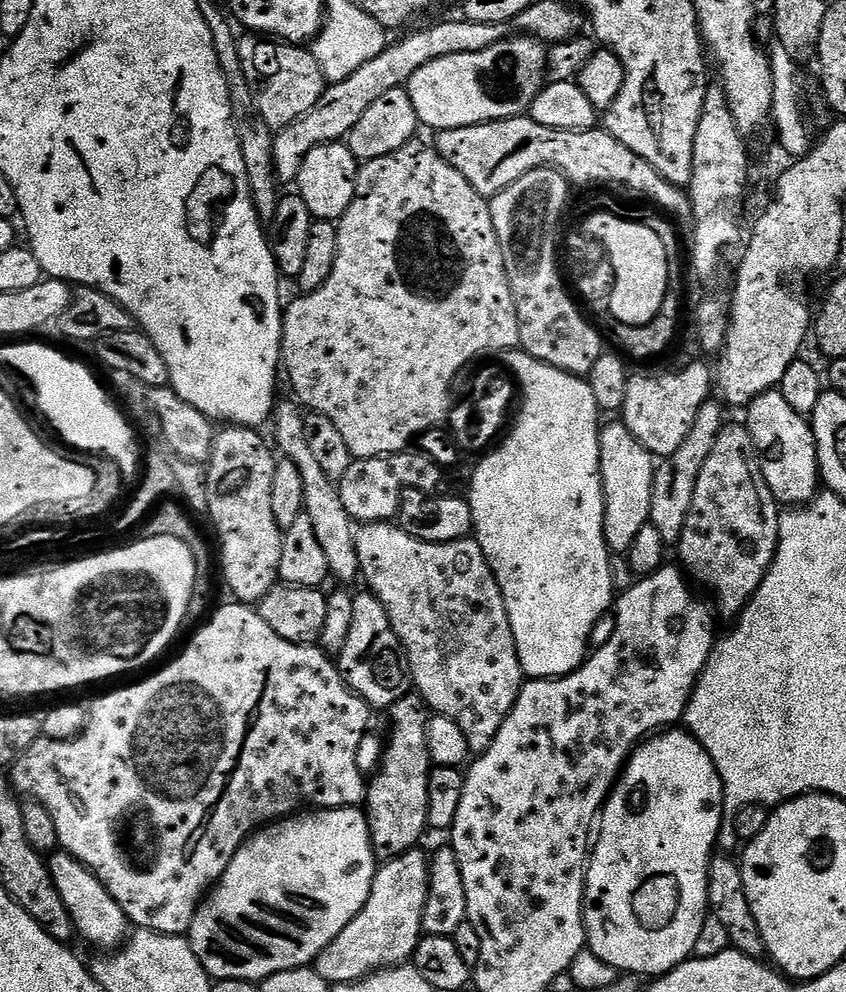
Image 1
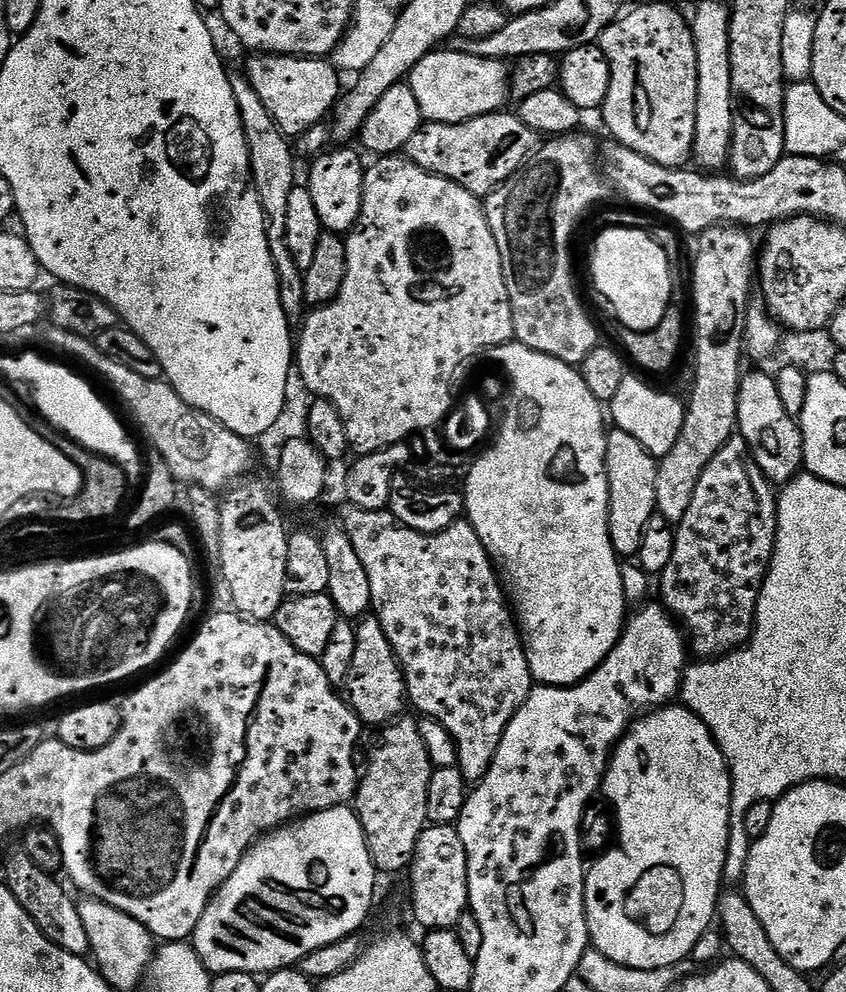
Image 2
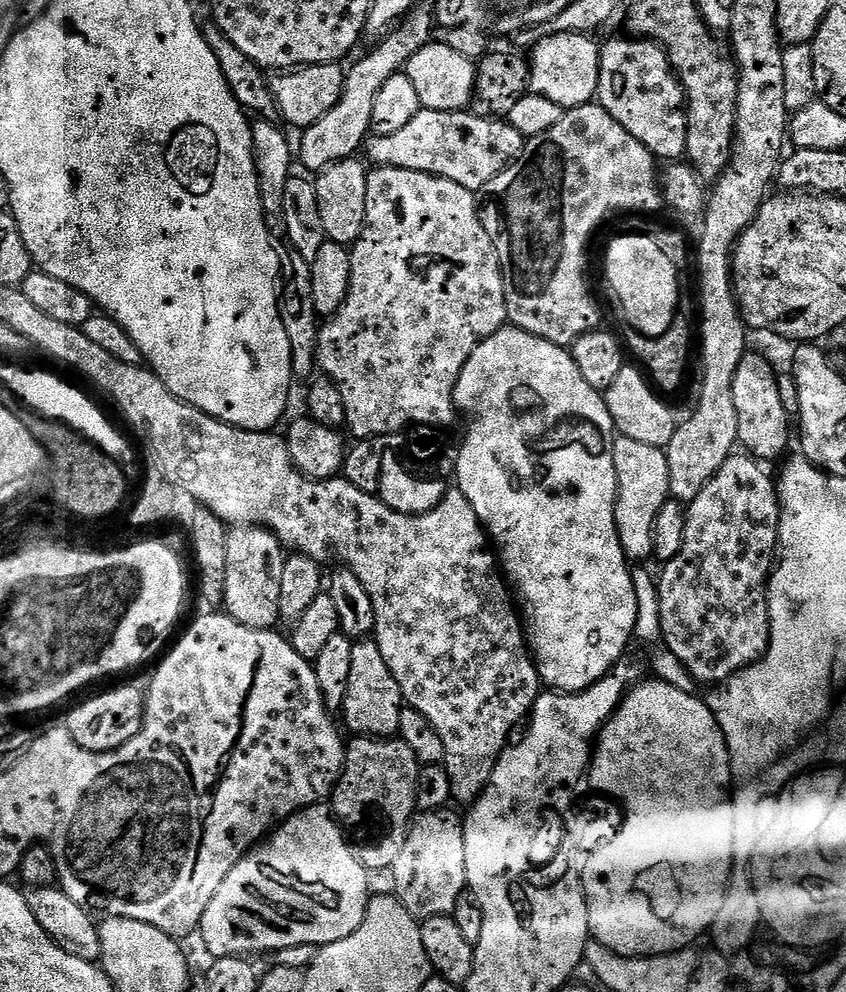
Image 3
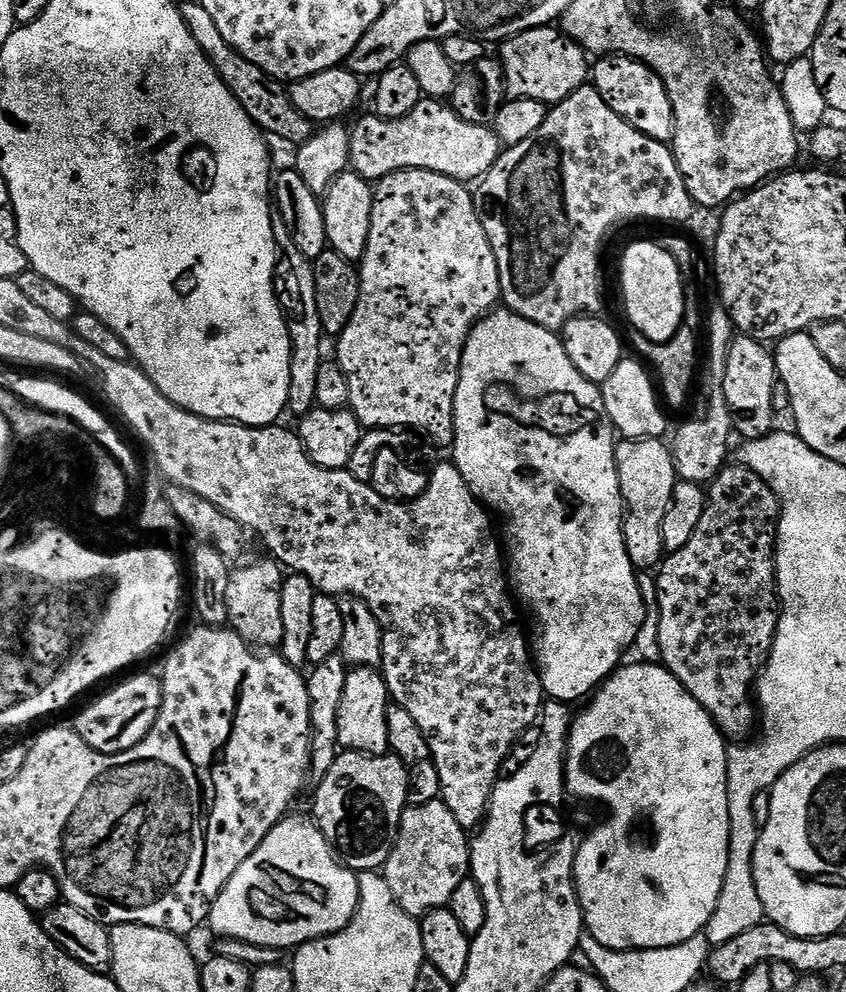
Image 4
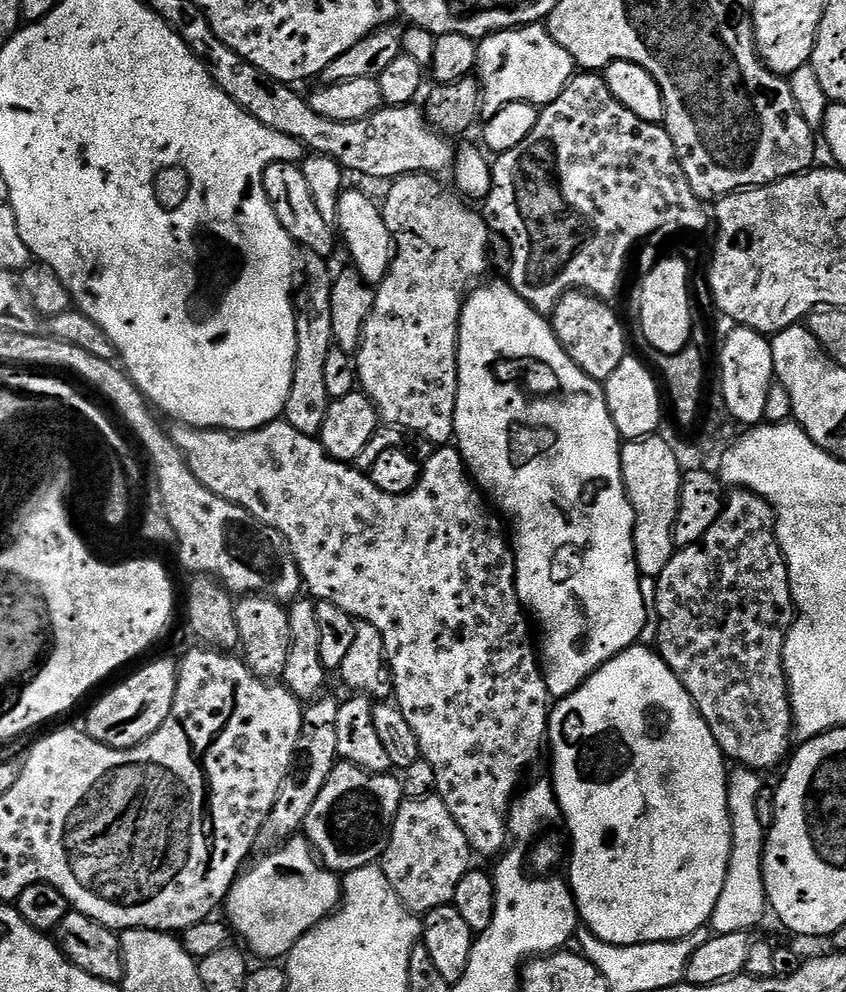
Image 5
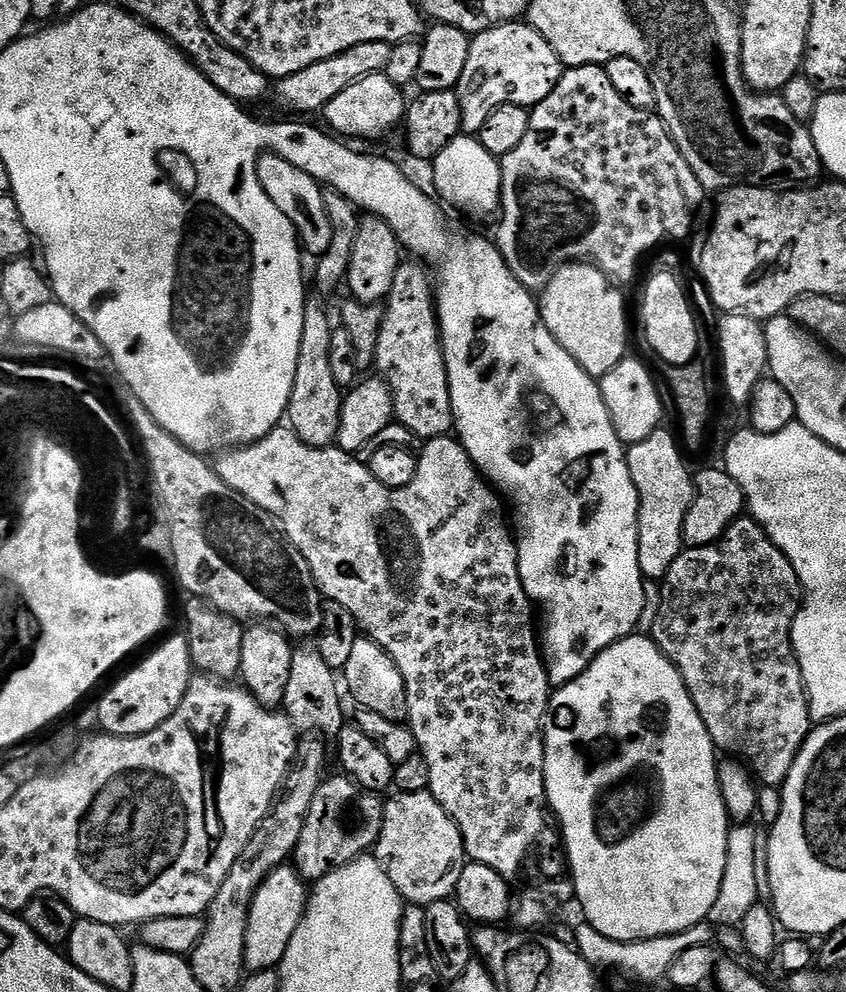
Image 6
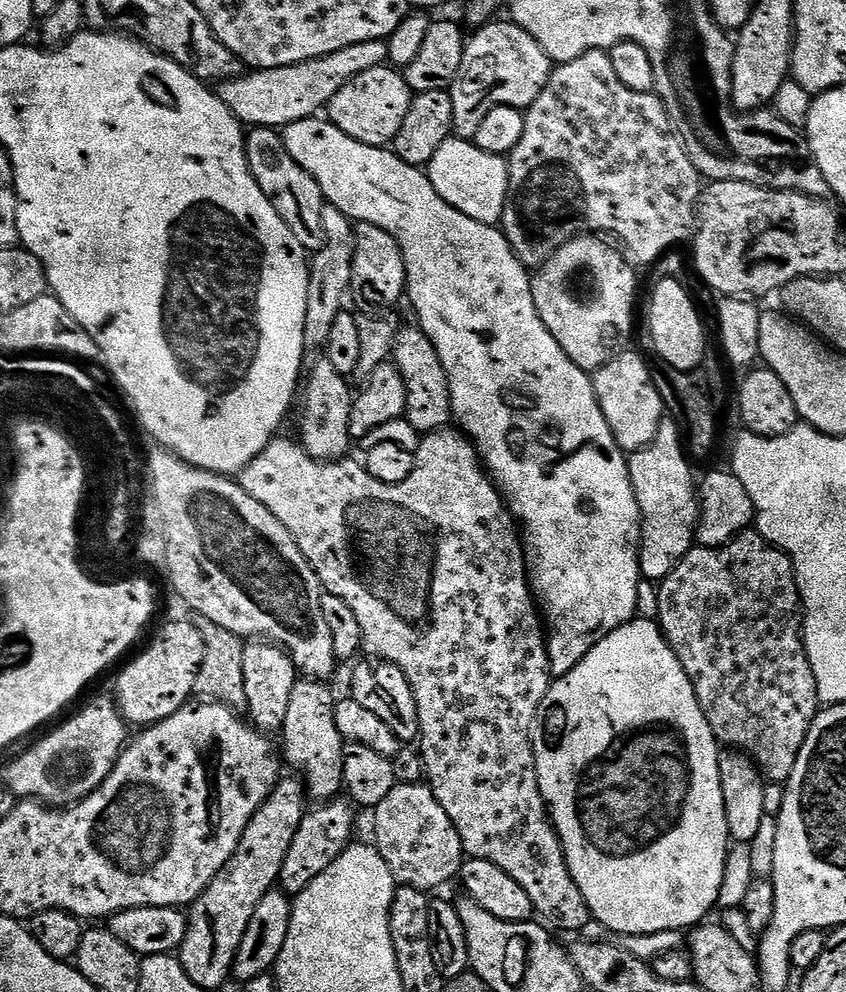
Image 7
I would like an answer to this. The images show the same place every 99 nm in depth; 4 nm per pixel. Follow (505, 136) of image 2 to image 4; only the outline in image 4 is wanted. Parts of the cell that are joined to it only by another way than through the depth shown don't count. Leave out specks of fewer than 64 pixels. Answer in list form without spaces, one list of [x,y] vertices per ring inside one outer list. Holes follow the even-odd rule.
[[[422,98],[410,114],[393,120],[383,120],[375,114],[364,116],[356,125],[351,125],[350,131],[350,168],[369,182],[381,180],[402,170],[417,168],[430,170],[438,174],[446,174],[450,178],[461,182],[476,182],[483,178],[500,157],[502,145],[499,136],[487,124],[466,122],[447,103],[436,98]]]

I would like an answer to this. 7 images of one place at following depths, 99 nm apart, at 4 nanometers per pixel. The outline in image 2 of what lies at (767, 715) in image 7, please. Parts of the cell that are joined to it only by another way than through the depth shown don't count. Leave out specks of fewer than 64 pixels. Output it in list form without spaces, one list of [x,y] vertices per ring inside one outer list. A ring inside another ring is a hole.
[[[733,434],[726,446],[710,458],[710,466],[702,470],[702,478],[698,478],[698,486],[694,486],[694,499],[686,509],[686,518],[675,525],[676,541],[670,566],[658,576],[659,599],[673,617],[682,621],[687,643],[695,655],[697,652],[697,657],[719,658],[751,641],[752,629],[756,627],[758,598],[768,576],[772,555],[776,553],[777,507],[777,493],[758,462],[754,462],[750,446],[741,436]]]

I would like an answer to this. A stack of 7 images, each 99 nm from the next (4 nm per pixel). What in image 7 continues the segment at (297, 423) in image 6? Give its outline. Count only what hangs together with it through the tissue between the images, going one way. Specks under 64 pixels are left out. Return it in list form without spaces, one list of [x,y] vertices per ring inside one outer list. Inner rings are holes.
[[[320,358],[320,361],[312,369],[310,368],[307,369],[306,379],[302,384],[304,413],[300,416],[299,443],[304,453],[315,460],[331,462],[345,459],[349,455],[348,447],[353,447],[354,444],[350,434],[354,388],[348,385],[349,377],[338,374],[338,370],[334,370],[334,366],[327,358]]]

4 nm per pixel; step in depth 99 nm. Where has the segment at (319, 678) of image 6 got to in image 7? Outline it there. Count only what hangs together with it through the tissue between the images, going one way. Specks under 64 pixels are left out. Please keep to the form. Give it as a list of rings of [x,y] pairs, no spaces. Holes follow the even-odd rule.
[[[311,678],[297,679],[294,690],[290,690],[290,706],[286,709],[286,722],[282,729],[282,760],[292,768],[304,771],[302,783],[307,799],[312,802],[331,802],[341,795],[344,787],[342,758],[346,741],[338,734],[334,722],[337,697],[332,696],[327,683]]]

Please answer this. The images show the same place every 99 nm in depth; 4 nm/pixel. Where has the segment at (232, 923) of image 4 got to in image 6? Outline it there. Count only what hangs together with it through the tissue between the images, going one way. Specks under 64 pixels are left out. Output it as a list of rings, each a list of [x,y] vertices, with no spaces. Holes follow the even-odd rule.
[[[278,867],[265,878],[248,911],[244,947],[244,967],[248,972],[279,966],[286,954],[286,946],[290,946],[290,938],[294,938],[294,930],[298,930],[298,922],[302,922],[309,895],[309,885],[295,867]]]

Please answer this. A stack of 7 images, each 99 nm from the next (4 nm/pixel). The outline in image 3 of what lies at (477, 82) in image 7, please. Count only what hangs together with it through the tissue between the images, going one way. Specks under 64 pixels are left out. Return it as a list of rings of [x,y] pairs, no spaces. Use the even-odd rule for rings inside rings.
[[[553,31],[551,35],[541,35],[530,49],[531,91],[550,98],[550,102],[565,110],[593,103],[597,99],[601,45],[583,32]]]

